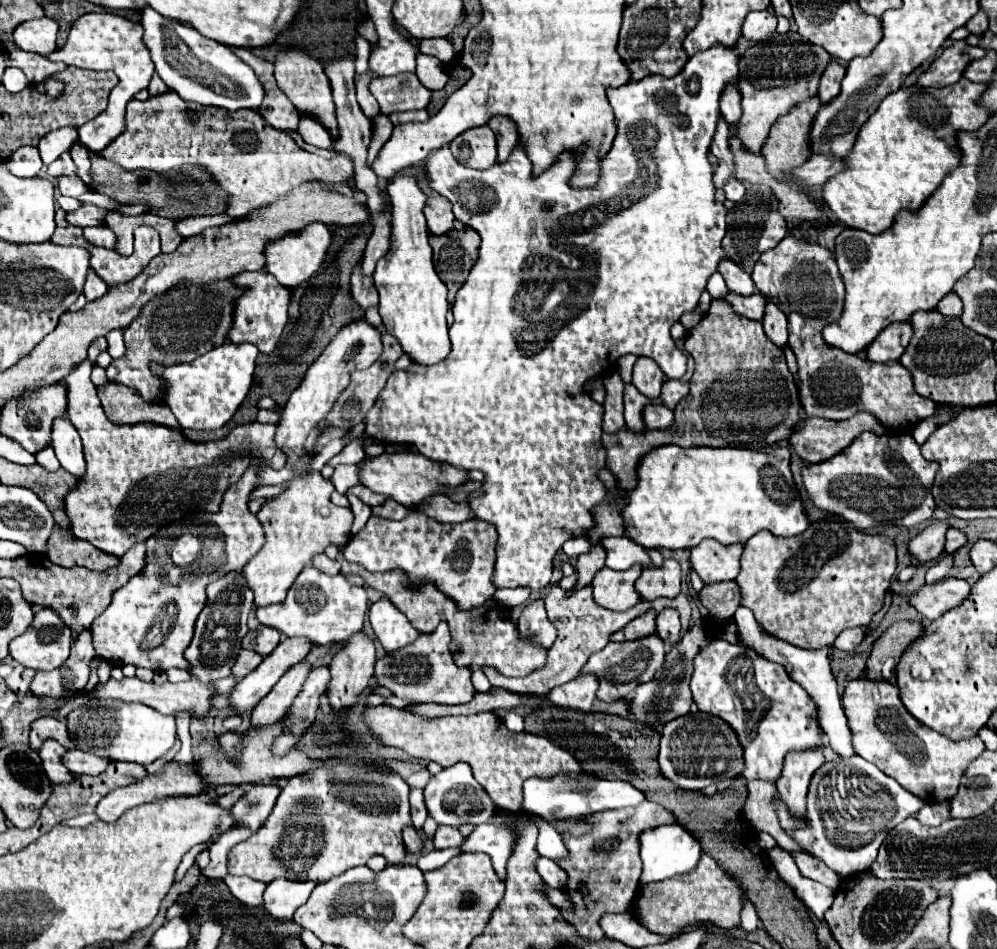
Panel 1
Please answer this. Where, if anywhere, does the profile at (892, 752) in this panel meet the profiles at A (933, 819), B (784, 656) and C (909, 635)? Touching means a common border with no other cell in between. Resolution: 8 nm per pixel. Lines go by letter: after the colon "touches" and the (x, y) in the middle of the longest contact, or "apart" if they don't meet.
A: touches (936, 802)
B: touches (847, 725)
C: touches (878, 680)

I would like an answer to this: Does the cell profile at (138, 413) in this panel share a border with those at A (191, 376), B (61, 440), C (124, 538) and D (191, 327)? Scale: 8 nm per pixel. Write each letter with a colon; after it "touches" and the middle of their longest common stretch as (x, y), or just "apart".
A: touches (172, 413)
B: apart
C: touches (130, 424)
D: touches (135, 390)

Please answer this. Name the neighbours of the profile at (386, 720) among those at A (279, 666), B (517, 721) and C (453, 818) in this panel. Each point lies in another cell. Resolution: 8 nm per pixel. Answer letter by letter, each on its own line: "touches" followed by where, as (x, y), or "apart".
A: apart
B: touches (508, 728)
C: touches (477, 782)

